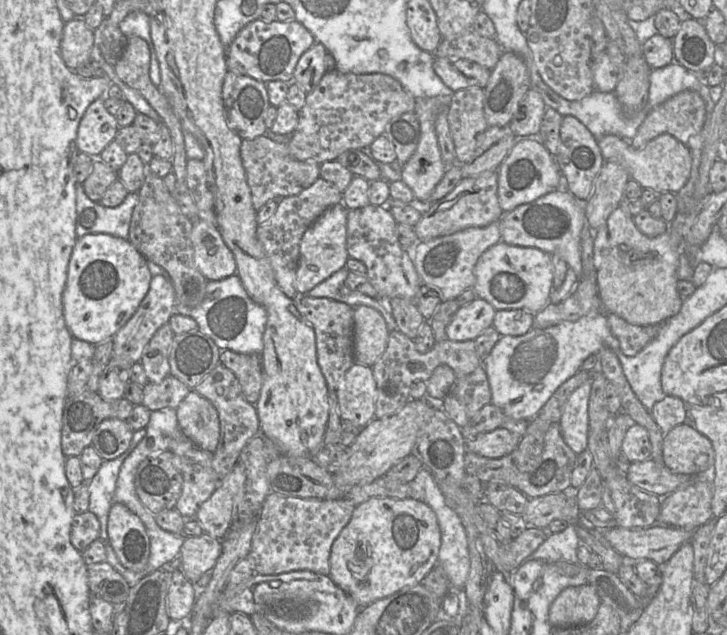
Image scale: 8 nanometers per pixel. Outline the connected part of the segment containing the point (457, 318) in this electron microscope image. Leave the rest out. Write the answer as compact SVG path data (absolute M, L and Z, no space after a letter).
M482 298L458 308L446 328L450 340L475 340L485 329L493 325L496 309Z

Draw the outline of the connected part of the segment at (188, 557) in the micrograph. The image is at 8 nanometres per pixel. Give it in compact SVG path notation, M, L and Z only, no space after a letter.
M203 533L199 536L185 538L178 556L178 565L185 577L195 584L201 576L212 571L221 553L221 541Z

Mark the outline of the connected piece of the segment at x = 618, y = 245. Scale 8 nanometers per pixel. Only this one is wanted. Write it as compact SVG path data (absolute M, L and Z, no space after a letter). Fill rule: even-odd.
M621 206L616 208L596 231L594 240L596 279L604 308L631 324L642 326L664 323L676 315L683 303L683 298L677 291L681 247L674 243L669 231L656 237L646 236L636 227L633 216L627 214Z

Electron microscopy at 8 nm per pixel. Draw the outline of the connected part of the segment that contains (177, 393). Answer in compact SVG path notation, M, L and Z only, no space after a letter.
M168 375L158 384L147 383L143 386L142 404L150 411L176 409L190 391L186 384Z

